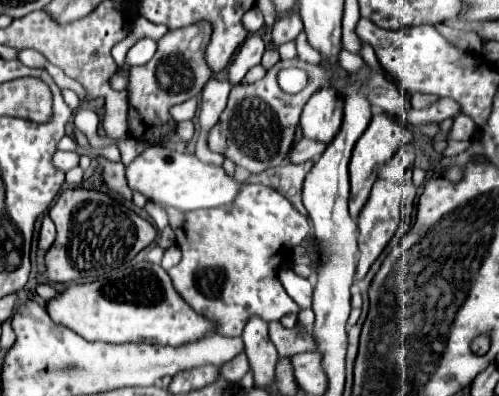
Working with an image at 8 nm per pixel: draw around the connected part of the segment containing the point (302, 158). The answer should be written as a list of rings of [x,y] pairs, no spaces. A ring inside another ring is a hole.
[[[301,138],[301,142],[297,142],[291,150],[291,162],[293,164],[305,164],[309,160],[317,160],[323,154],[323,150],[325,150],[325,144]]]

